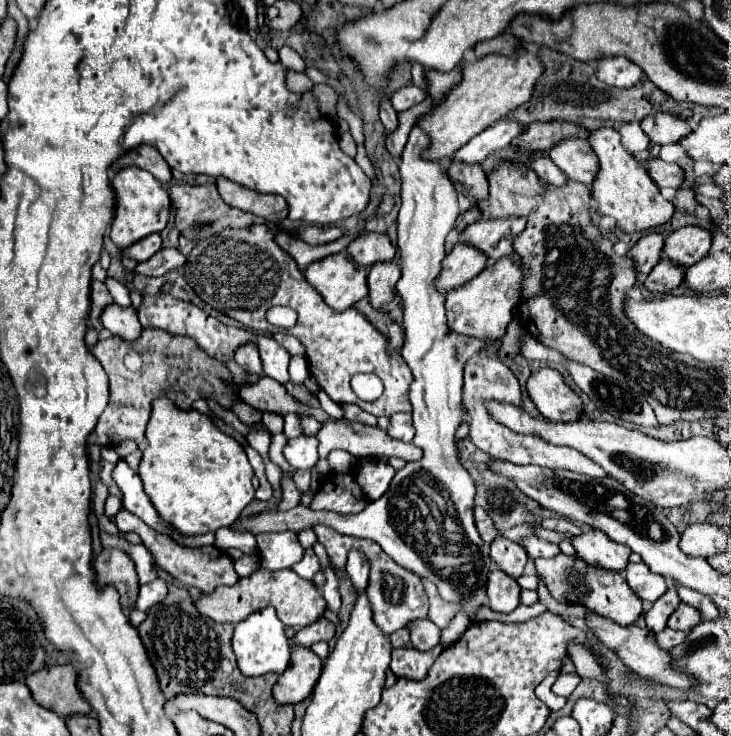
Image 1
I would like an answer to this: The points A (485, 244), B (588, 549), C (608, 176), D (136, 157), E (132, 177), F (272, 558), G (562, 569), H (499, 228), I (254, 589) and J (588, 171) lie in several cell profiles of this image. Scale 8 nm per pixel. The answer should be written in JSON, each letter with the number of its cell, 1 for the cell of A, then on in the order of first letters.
{"A":1,"B":2,"C":3,"D":4,"E":5,"F":6,"G":7,"H":1,"I":8,"J":9}

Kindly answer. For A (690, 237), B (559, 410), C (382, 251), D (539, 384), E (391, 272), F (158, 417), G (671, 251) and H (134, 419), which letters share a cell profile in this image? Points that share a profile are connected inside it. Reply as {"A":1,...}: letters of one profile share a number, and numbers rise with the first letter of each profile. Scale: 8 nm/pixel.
{"A":1,"B":2,"C":3,"D":2,"E":4,"F":5,"G":1,"H":6}

